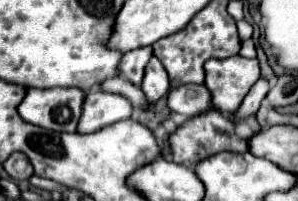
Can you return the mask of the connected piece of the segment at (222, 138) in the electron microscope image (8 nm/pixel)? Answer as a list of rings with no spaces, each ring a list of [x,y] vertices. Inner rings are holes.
[[[210,109],[208,113],[200,115],[200,117],[194,117],[194,119],[188,119],[182,123],[182,127],[170,135],[170,145],[172,145],[172,157],[176,163],[192,163],[196,165],[198,161],[202,159],[208,159],[216,153],[222,153],[222,151],[232,151],[232,153],[248,153],[248,139],[236,135],[236,125],[220,115],[216,109]]]

